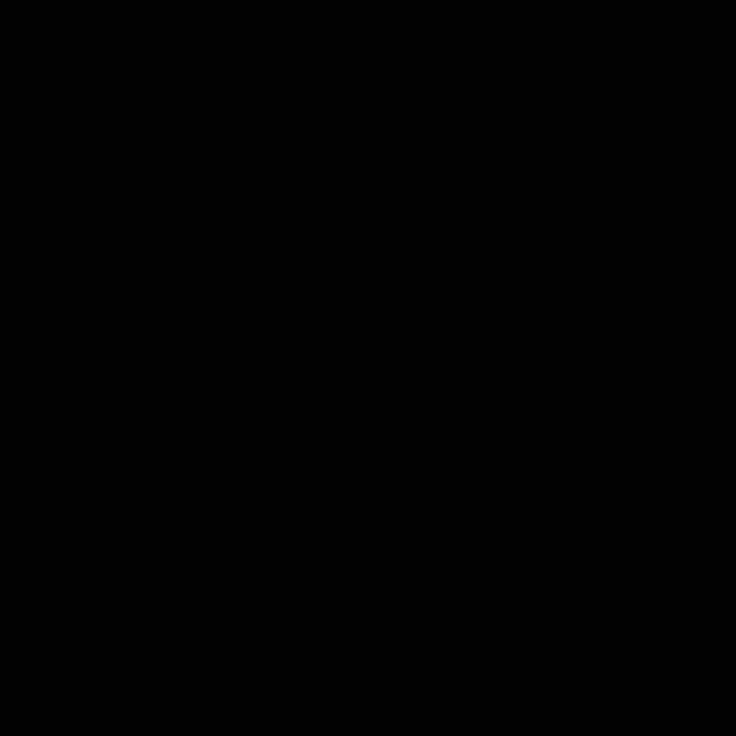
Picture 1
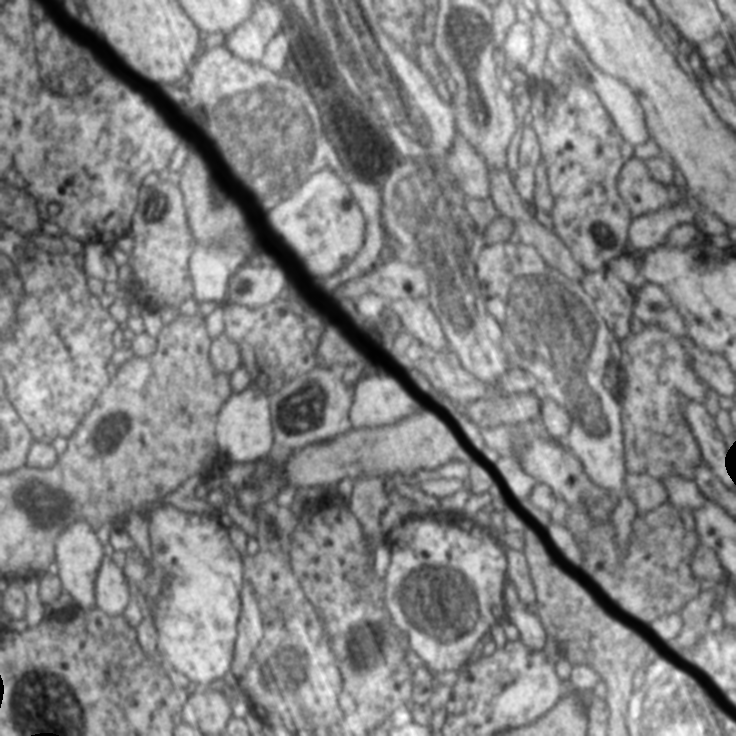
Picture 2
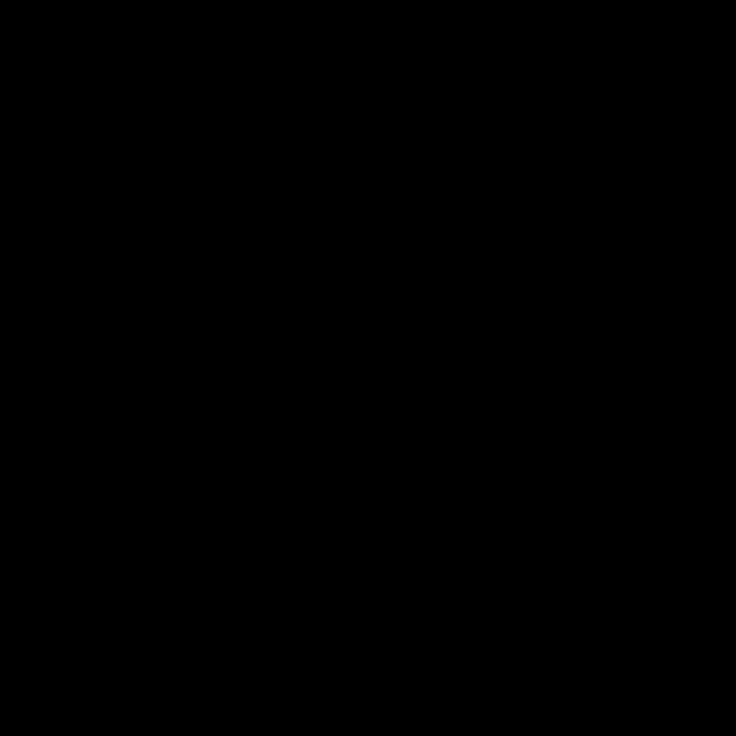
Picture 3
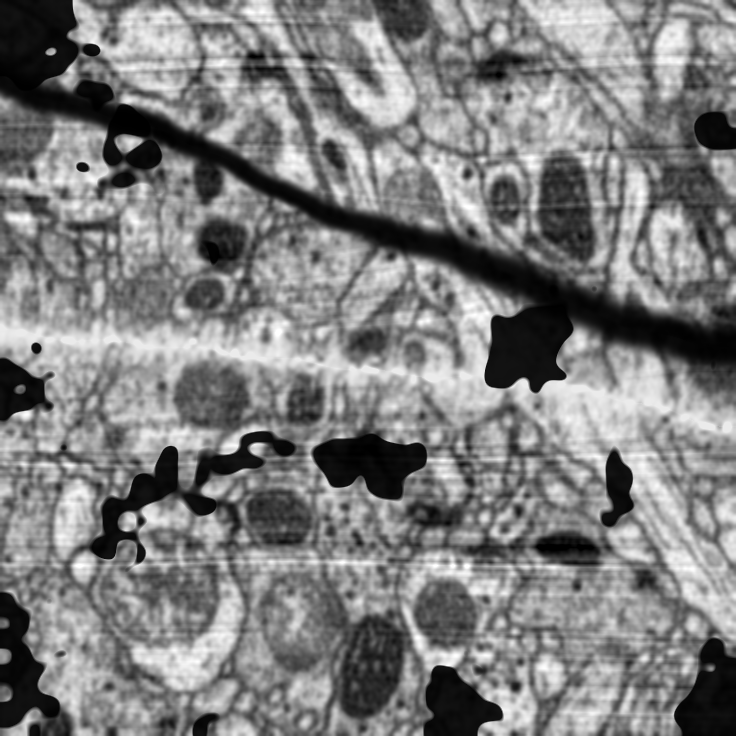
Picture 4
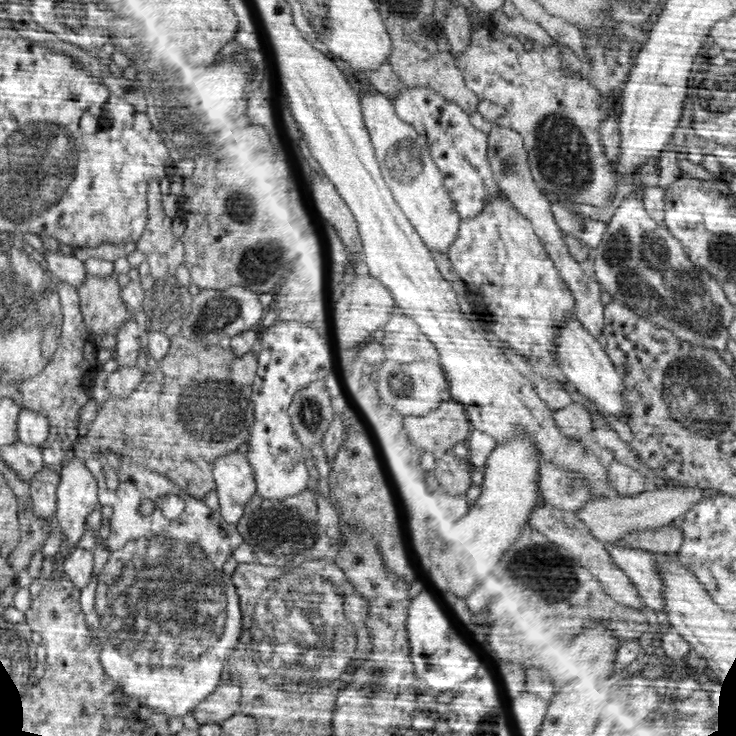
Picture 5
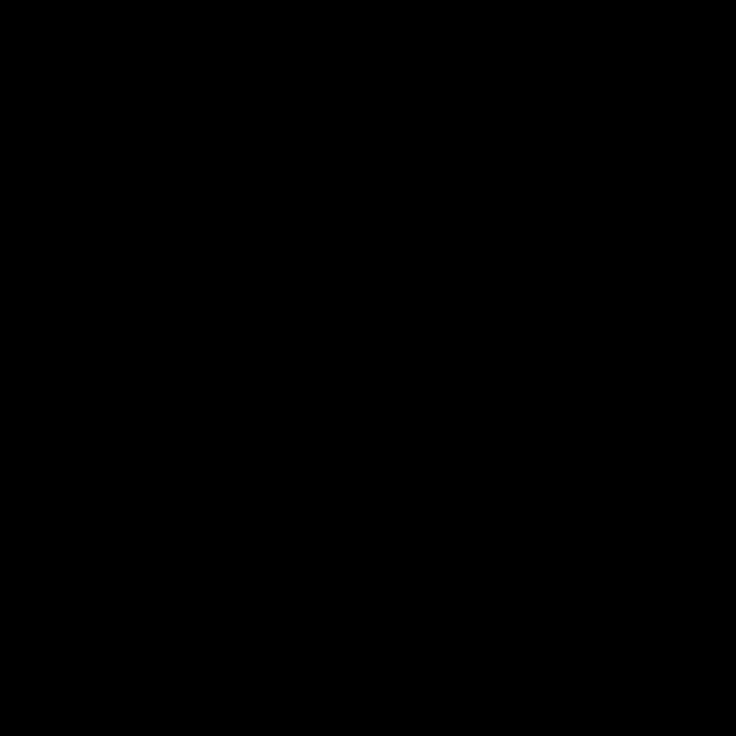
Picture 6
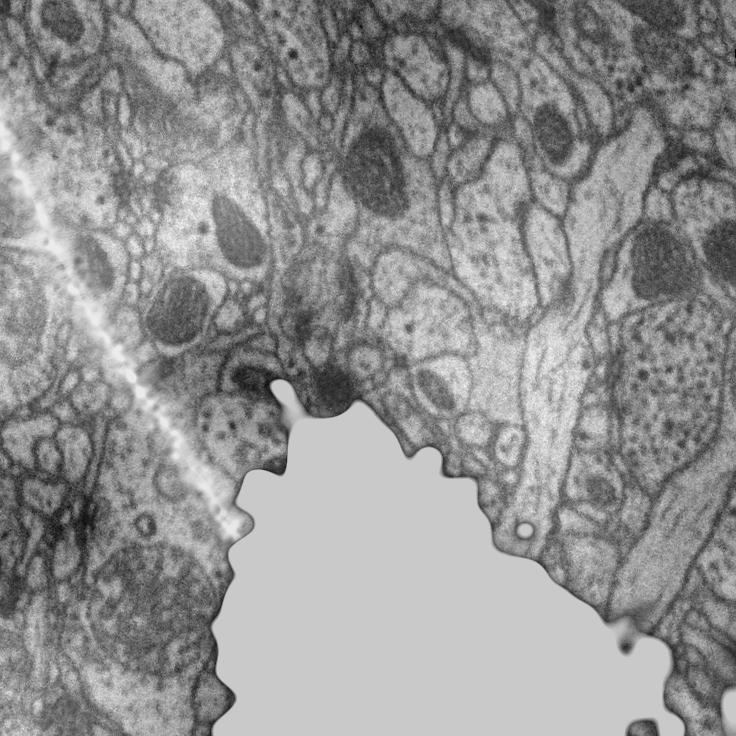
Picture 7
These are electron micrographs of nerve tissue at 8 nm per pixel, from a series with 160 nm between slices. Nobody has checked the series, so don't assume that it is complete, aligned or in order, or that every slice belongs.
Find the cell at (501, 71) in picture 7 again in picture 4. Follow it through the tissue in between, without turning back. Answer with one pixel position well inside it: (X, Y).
(446, 10)

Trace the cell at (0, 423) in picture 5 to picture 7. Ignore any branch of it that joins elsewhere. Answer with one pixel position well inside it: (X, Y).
(18, 437)

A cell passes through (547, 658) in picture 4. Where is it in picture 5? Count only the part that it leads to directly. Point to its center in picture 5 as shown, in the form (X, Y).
(526, 711)

